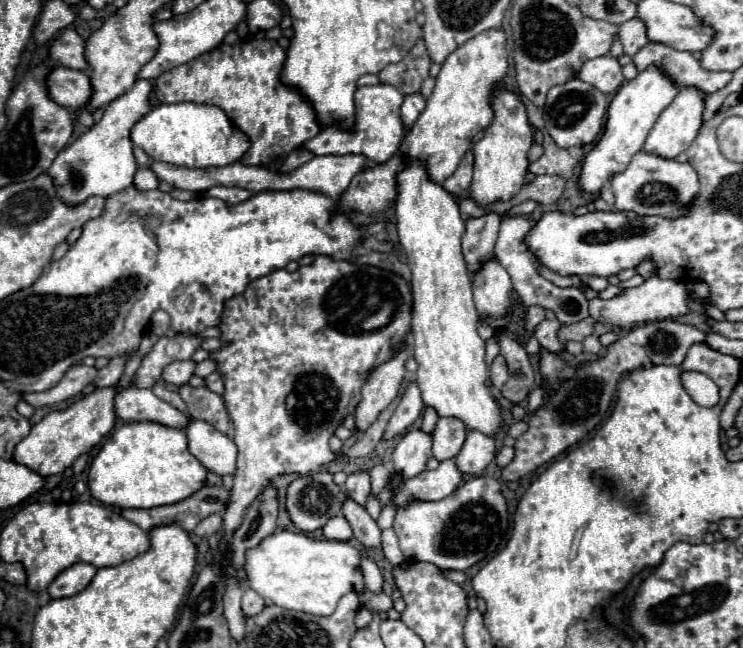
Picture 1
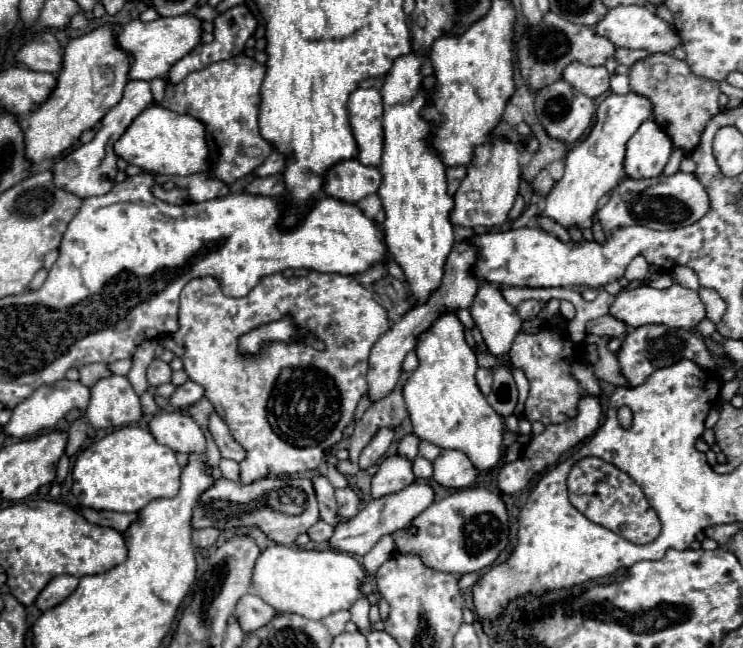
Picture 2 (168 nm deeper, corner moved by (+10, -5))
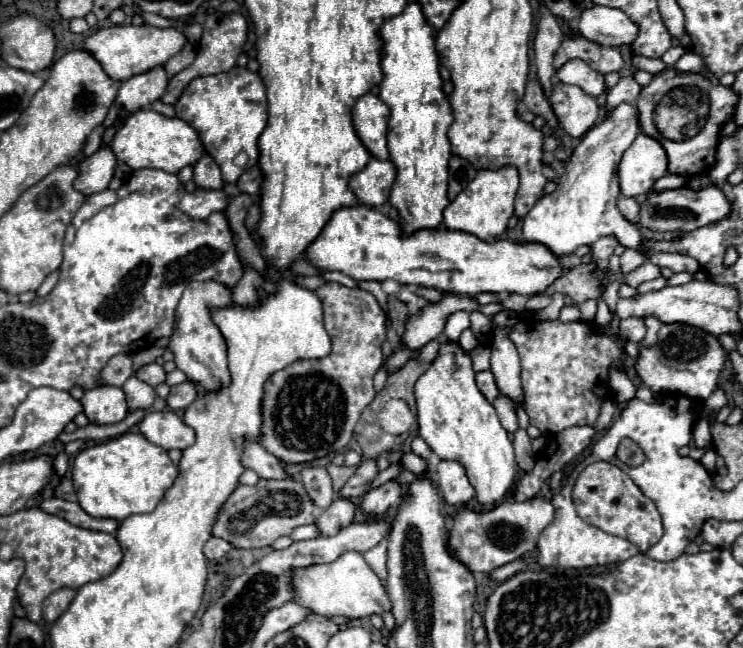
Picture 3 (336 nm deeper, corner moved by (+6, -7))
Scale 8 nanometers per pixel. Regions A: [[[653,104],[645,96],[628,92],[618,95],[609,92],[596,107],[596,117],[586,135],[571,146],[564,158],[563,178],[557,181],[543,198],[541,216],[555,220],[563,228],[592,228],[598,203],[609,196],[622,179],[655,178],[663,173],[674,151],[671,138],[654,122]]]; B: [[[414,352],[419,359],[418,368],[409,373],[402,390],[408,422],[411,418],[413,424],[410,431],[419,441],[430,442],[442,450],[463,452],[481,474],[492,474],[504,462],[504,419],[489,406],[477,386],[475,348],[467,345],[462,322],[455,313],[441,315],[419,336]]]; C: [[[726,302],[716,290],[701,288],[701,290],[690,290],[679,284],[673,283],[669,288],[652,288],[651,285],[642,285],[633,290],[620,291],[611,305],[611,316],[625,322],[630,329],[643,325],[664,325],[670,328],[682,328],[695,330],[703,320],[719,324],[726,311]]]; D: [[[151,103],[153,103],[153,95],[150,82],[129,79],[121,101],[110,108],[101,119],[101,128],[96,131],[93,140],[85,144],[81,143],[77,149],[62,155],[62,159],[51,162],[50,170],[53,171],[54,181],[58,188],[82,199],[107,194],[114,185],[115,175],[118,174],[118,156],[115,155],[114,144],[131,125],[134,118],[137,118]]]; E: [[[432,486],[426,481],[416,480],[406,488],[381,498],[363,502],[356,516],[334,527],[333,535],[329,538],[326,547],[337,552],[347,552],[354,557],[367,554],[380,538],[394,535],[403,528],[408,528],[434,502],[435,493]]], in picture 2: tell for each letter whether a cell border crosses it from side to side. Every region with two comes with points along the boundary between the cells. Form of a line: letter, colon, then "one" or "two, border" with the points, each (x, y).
A: two, border (651, 117), (628, 138), (625, 144), (622, 167), (626, 177)
B: one
C: two, border (697, 291), (704, 305), (706, 318)
D: one
E: one

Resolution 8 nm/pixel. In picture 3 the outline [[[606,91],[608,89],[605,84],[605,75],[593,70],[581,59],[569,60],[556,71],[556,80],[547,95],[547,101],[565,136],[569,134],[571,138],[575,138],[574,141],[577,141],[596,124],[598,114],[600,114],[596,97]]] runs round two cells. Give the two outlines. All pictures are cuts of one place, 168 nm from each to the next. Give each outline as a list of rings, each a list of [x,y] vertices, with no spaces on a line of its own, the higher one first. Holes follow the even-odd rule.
[[[581,59],[569,60],[556,71],[556,80],[565,84],[579,86],[589,96],[598,97],[608,91],[605,75],[593,70],[589,64]]]
[[[555,80],[547,95],[550,108],[557,117],[563,134],[579,140],[596,124],[600,108],[597,99],[583,92],[579,86]]]

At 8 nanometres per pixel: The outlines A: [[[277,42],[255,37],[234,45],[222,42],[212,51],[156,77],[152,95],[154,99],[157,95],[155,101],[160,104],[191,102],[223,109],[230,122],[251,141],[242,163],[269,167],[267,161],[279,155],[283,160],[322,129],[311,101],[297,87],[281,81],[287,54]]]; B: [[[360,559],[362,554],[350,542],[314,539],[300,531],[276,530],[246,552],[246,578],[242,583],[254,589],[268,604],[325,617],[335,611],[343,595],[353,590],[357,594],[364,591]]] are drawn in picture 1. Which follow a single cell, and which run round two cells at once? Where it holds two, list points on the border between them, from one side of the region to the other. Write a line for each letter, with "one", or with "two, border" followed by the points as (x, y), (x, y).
A: one
B: one

